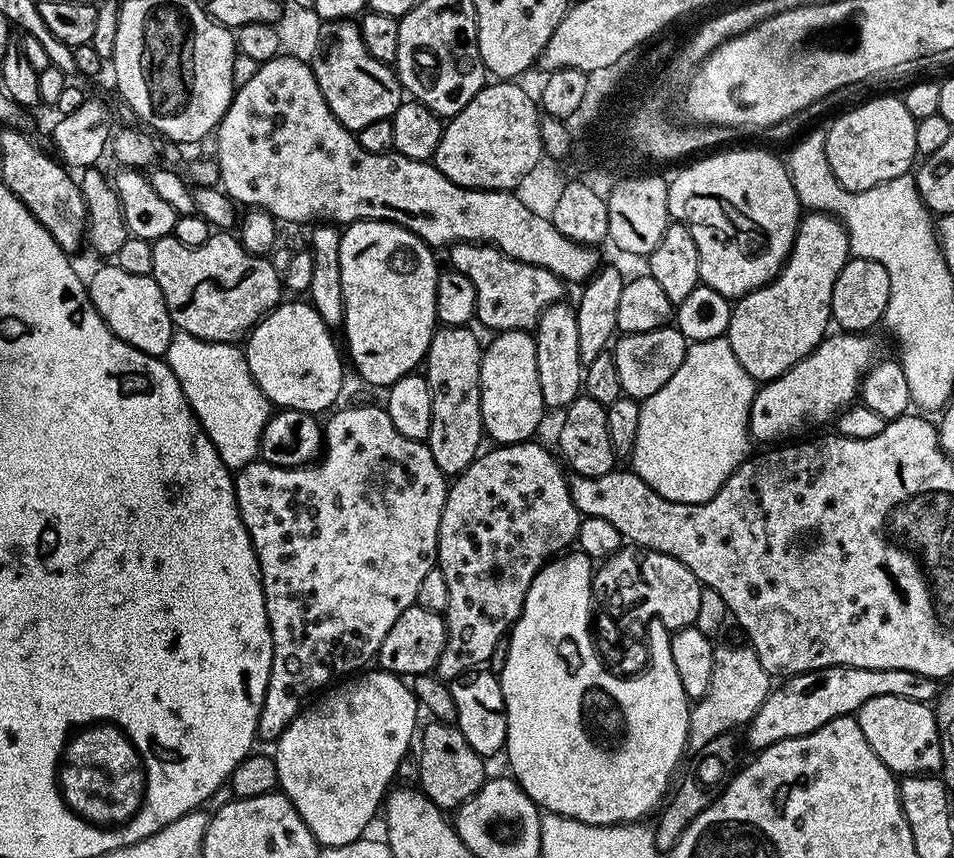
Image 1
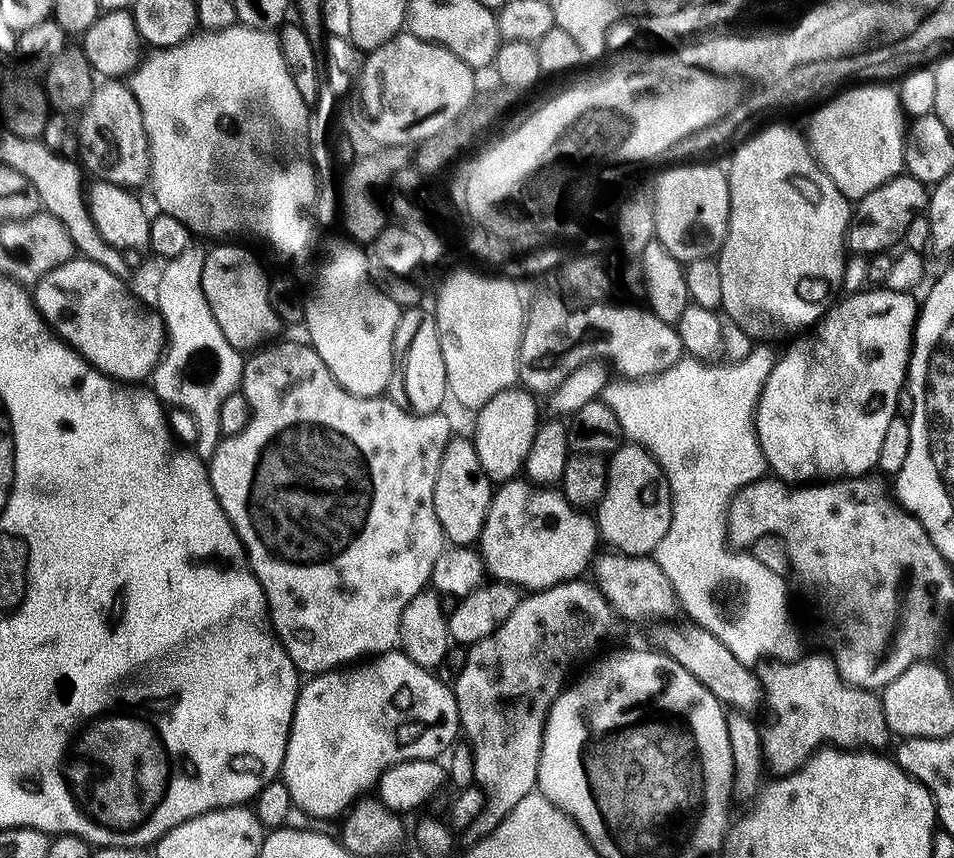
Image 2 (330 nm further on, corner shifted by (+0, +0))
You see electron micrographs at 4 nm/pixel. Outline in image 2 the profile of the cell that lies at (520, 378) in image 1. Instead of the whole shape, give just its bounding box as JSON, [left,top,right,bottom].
[474,386,538,482]

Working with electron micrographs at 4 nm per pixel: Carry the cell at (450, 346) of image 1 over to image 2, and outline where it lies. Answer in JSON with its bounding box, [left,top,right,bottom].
[434,439,494,545]

